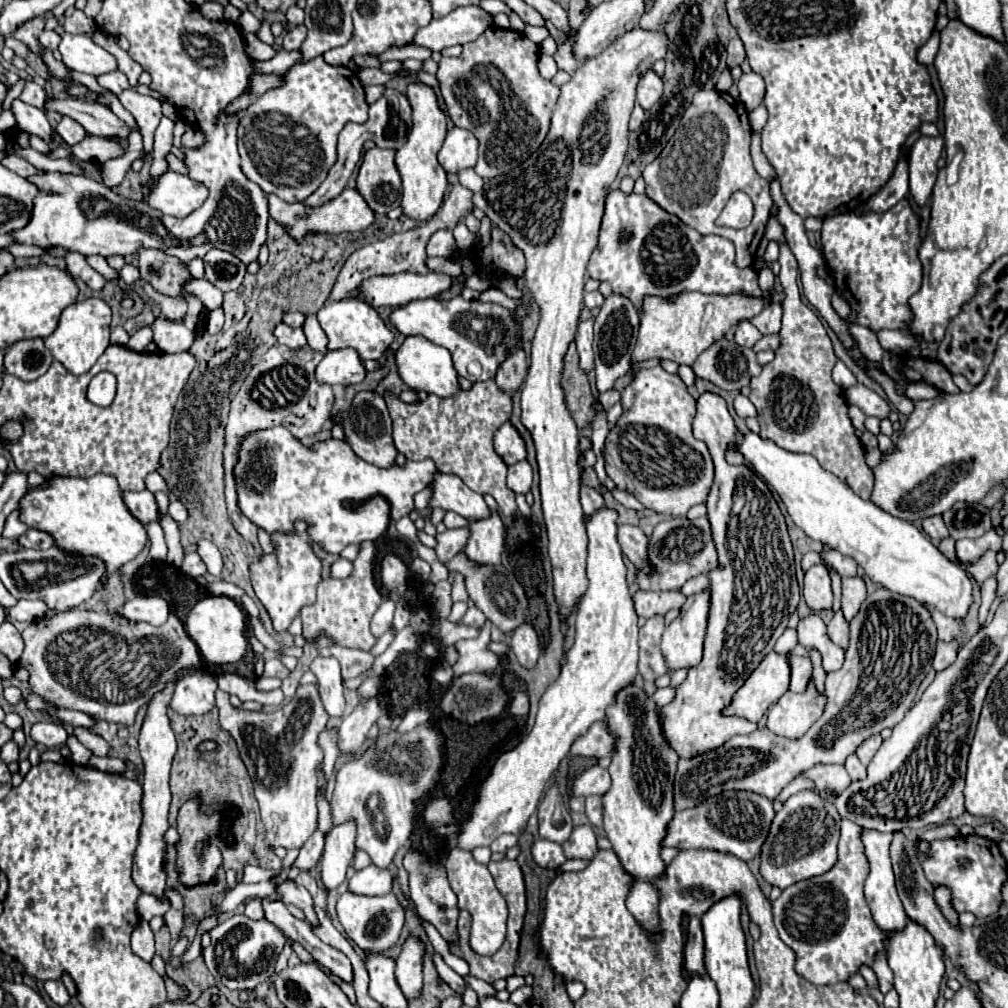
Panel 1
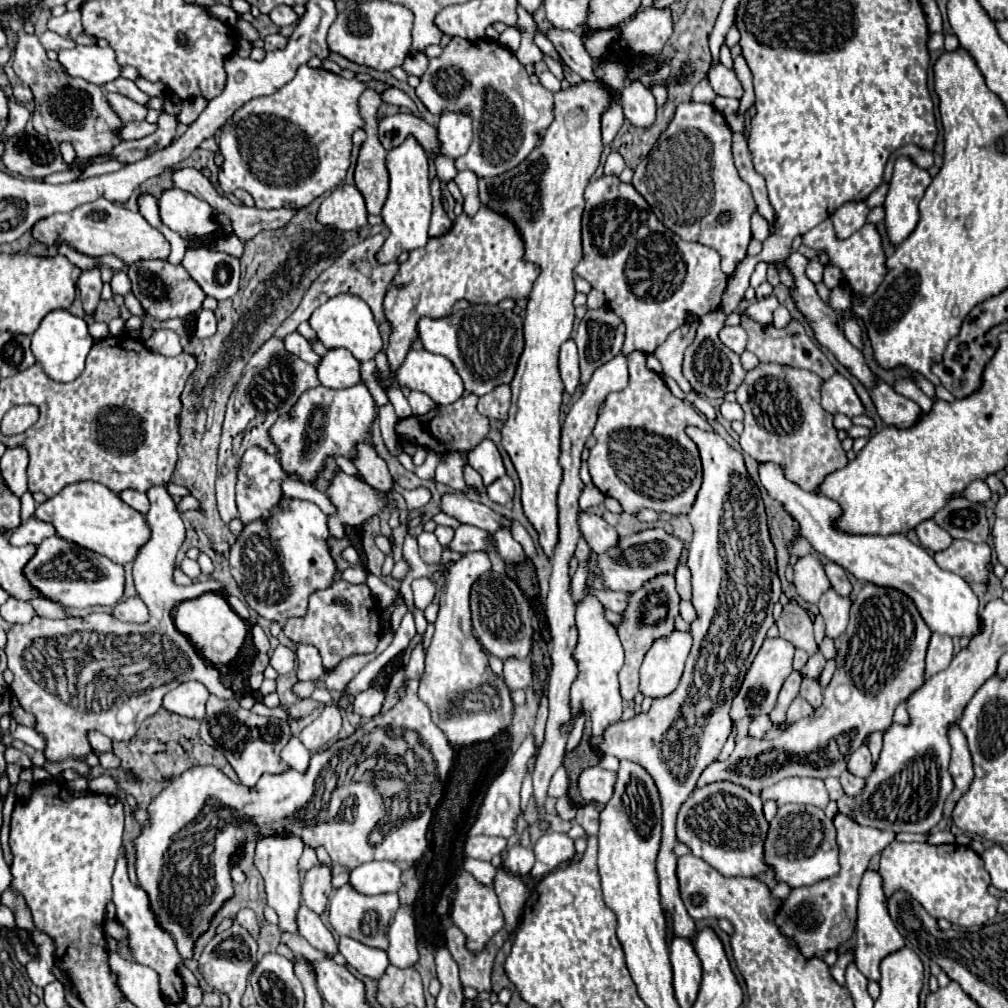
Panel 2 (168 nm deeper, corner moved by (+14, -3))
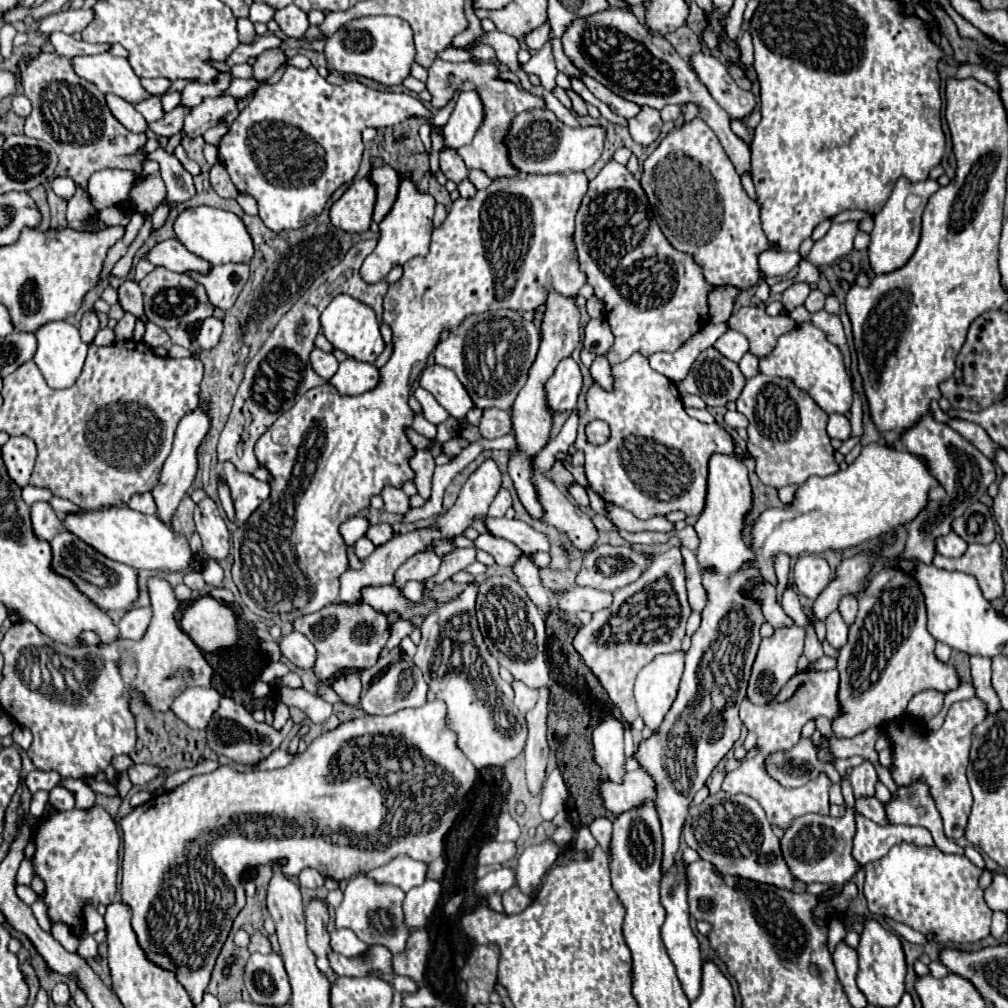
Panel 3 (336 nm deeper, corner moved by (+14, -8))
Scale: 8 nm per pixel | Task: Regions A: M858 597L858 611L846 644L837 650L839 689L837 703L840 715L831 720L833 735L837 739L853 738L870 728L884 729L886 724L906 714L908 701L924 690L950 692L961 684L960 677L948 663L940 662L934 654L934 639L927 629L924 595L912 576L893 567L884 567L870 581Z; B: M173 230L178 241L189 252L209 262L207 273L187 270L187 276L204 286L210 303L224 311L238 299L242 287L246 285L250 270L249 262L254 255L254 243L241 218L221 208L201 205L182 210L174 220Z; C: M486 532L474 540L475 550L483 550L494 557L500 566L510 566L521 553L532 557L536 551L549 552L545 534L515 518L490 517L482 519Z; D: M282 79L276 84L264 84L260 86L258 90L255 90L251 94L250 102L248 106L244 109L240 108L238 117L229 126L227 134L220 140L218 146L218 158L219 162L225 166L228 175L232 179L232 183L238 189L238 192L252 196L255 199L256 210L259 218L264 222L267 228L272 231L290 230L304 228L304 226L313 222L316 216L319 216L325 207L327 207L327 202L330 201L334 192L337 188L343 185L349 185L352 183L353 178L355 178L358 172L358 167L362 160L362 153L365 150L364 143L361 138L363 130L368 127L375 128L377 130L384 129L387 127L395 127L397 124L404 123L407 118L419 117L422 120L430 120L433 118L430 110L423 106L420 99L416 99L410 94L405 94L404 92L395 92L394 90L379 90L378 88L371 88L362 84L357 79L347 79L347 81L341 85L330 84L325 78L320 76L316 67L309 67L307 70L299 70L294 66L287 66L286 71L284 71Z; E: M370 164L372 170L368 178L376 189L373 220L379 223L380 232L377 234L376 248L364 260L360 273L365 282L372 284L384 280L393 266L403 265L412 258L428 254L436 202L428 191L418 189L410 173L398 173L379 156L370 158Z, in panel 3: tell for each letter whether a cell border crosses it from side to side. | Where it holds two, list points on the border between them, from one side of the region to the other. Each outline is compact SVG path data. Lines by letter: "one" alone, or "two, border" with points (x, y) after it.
A: one
B: two, border (248, 263), (228, 262), (212, 264), (210, 266)
C: two, border (486, 531), (513, 543), (521, 552)
D: one
E: two, border (399, 173), (399, 184), (395, 200), (379, 223)

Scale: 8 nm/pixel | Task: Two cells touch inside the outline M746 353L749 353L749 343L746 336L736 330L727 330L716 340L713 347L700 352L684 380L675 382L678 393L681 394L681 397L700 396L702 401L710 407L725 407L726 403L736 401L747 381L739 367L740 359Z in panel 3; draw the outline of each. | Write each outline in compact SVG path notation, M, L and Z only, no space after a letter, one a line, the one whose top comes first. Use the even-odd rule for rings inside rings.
M727 330L716 340L713 348L720 351L726 358L734 362L740 363L740 359L746 353L749 353L749 343L746 336L736 332L736 330Z
M710 347L700 352L684 380L675 382L675 385L681 397L687 395L700 396L707 406L725 407L726 403L736 401L740 397L746 381L739 363L729 360L716 348Z

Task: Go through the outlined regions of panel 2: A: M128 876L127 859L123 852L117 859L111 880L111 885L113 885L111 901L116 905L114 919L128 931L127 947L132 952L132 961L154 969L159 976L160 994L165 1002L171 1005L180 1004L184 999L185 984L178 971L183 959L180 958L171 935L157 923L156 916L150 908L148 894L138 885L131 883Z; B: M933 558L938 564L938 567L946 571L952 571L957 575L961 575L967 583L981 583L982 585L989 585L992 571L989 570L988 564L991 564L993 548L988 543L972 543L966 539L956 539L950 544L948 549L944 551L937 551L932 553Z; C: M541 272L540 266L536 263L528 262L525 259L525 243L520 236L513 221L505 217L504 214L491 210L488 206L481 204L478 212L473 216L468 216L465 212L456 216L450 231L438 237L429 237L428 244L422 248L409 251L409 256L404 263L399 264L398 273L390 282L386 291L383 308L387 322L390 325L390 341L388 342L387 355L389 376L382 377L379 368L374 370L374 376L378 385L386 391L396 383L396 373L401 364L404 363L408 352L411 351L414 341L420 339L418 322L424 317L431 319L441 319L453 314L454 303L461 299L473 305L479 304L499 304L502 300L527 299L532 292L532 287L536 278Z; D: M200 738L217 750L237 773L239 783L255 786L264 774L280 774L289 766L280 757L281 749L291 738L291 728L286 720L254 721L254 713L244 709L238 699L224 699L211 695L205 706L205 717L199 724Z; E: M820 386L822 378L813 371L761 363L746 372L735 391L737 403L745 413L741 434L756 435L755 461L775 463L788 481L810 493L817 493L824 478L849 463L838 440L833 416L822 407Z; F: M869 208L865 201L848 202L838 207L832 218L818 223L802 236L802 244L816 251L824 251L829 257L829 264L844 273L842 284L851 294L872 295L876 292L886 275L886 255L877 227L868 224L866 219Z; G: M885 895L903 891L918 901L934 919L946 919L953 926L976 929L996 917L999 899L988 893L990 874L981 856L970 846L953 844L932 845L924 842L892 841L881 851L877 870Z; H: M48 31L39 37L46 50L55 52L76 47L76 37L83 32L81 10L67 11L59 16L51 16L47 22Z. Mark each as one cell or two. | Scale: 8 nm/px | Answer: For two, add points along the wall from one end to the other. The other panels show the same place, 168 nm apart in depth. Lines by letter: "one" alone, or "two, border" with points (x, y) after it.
A: one
B: one
C: one
D: one
E: one
F: two, border (832, 218), (833, 230), (840, 239), (846, 238), (866, 223)
G: one
H: two, border (49, 30), (54, 30), (64, 37), (74, 40)

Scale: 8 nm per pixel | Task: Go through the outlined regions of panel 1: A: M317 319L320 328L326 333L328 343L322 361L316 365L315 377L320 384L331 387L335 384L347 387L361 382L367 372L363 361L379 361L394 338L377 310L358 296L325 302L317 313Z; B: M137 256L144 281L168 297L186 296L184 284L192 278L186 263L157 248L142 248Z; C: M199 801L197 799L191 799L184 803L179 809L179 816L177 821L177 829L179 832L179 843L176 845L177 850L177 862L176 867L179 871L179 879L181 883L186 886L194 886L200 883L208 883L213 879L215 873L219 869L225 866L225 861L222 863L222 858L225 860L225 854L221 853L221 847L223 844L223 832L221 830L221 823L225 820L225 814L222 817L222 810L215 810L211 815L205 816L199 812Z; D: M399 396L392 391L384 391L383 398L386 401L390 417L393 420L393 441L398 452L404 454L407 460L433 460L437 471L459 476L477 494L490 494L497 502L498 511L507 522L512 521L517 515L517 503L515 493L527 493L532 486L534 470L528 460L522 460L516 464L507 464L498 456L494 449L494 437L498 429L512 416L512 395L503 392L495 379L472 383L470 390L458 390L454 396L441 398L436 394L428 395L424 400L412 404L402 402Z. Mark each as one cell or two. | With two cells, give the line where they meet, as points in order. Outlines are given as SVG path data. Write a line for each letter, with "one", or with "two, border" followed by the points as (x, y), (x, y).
A: two, border (327, 350), (349, 346), (362, 361)
B: one
C: one
D: two, border (509, 466), (506, 470), (506, 485), (515, 492)

